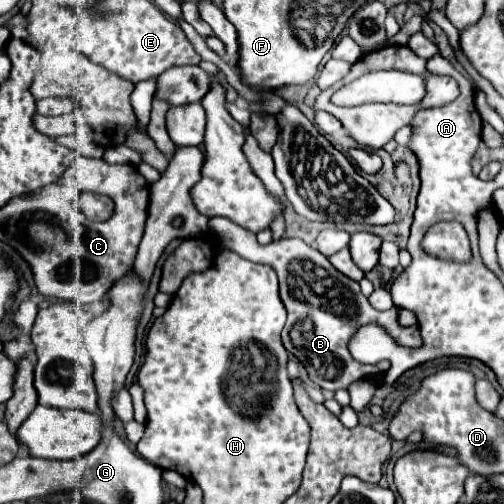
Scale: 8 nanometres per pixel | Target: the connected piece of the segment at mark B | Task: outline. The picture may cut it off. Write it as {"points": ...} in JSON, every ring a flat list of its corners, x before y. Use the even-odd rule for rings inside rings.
{"points":[[216,216,210,218,210,228,216,232,216,236,222,240,222,244,228,250,234,250,236,254,256,260,262,264,270,264,280,280,280,298,288,310,288,322,282,330,282,342,284,348,294,354,308,370,308,376,314,384,318,384,324,390,340,390,348,388,352,382,386,372,388,362,378,364,360,364,348,354,348,338,354,334,360,324,366,322,380,322,394,340,402,346,420,346,420,330,418,326,405,328,398,322,398,306,392,306,390,310,376,310,368,302,368,298,360,292,360,286,340,274,326,256,322,256,316,248,308,246,300,238,280,238,276,242,270,242,266,246,256,242,256,236,250,230,244,230,242,226,234,224,228,218],[312,320,312,322,302,322]]}

